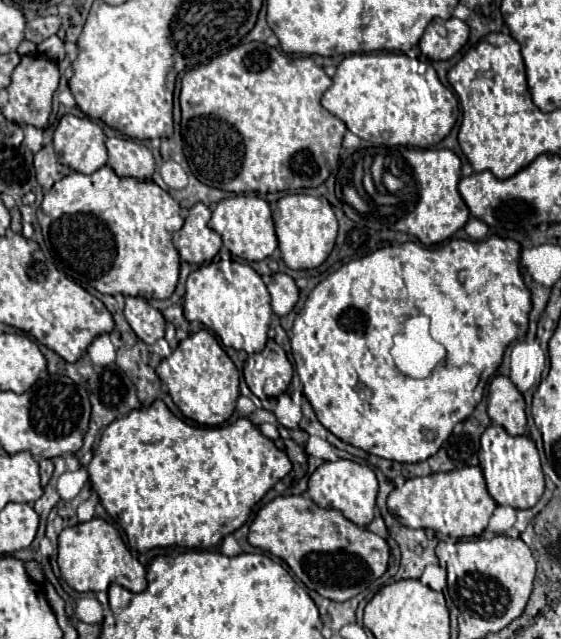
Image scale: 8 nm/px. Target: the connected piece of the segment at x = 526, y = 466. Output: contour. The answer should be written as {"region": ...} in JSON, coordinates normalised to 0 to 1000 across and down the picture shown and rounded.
{"region":[[[875,664],[857,682],[854,723],[868,754],[868,767],[886,789],[911,795],[947,795],[971,767],[971,745],[954,692],[943,682],[907,682],[897,667]]]}

